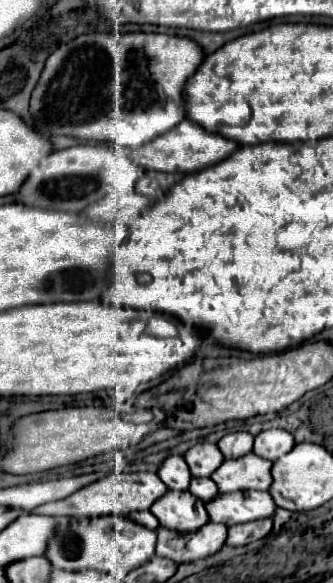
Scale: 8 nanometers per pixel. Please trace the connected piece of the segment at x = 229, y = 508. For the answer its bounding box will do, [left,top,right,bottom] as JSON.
[206,493,276,525]

